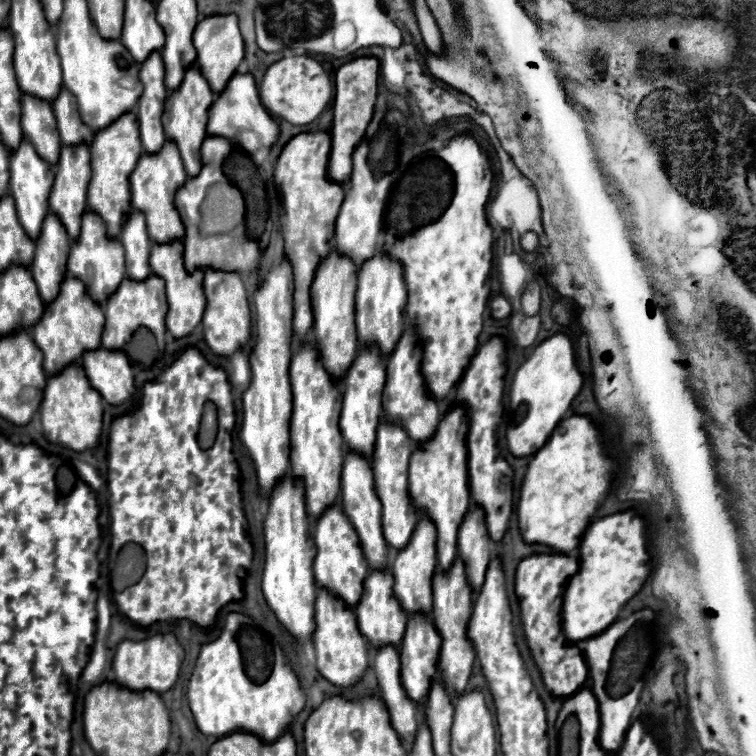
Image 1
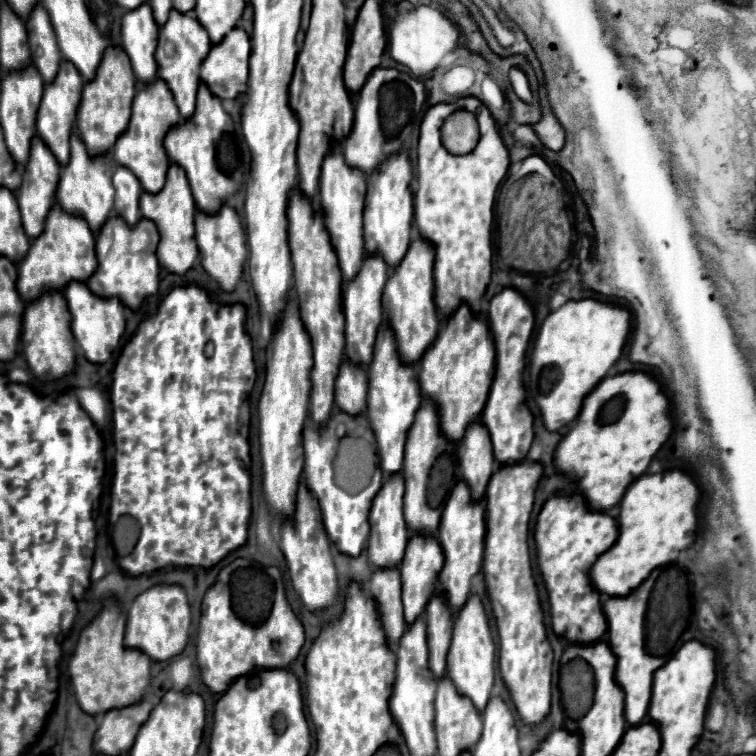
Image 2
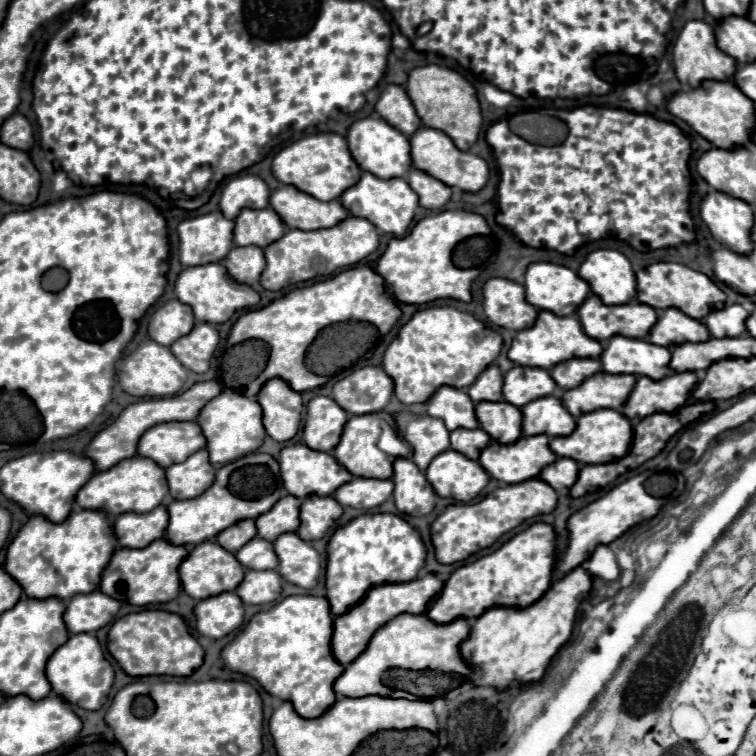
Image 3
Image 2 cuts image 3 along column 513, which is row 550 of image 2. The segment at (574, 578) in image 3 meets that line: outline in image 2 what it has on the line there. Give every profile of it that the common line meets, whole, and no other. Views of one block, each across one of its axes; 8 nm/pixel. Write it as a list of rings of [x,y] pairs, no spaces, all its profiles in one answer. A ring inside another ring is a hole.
[[[682,470],[638,476],[620,502],[620,534],[616,544],[604,552],[590,570],[590,578],[598,592],[626,596],[640,586],[654,568],[676,560],[682,550],[690,548],[696,540],[698,502],[700,490]]]

